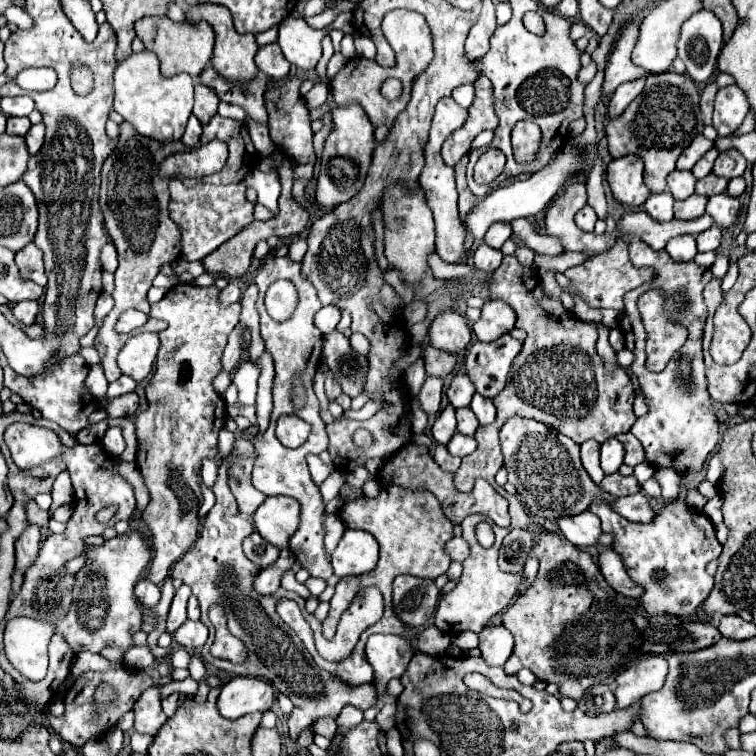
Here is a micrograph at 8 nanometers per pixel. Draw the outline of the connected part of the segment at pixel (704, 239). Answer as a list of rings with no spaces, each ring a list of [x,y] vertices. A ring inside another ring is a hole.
[[[713,226],[705,232],[701,232],[697,236],[697,250],[699,252],[709,252],[709,250],[717,250],[721,244],[721,230],[719,226]]]

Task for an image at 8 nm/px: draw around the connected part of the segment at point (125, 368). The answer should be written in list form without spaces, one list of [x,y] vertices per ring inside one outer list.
[[[155,332],[137,334],[123,346],[117,364],[123,374],[141,382],[143,378],[149,376],[153,362],[157,358],[157,350],[159,350],[159,336]]]

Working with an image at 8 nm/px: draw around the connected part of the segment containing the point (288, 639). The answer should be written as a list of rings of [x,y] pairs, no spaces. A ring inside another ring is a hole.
[[[231,458],[221,462],[219,476],[213,484],[213,492],[217,496],[217,502],[209,510],[209,514],[205,516],[199,538],[195,540],[191,550],[179,562],[175,562],[171,578],[179,578],[183,584],[187,584],[199,600],[201,622],[209,628],[209,640],[201,648],[203,660],[221,668],[221,670],[227,670],[227,672],[233,672],[233,674],[239,674],[239,676],[263,678],[269,684],[273,684],[275,690],[289,696],[295,708],[289,714],[287,726],[289,726],[289,736],[295,740],[299,736],[299,732],[303,728],[311,726],[319,716],[337,718],[341,708],[347,706],[347,704],[351,704],[355,708],[361,708],[361,710],[371,708],[377,700],[377,694],[375,694],[373,684],[349,686],[349,684],[341,682],[339,678],[331,676],[329,672],[321,670],[313,662],[311,654],[305,650],[303,642],[295,636],[295,632],[291,632],[291,628],[287,628],[287,624],[283,624],[283,620],[275,612],[275,604],[277,604],[279,598],[291,598],[303,610],[303,616],[313,630],[314,640],[323,636],[321,634],[321,622],[317,622],[313,614],[305,612],[305,600],[299,594],[293,592],[293,594],[285,594],[285,596],[263,596],[263,594],[255,592],[253,582],[255,582],[255,576],[259,574],[259,568],[255,568],[255,564],[247,556],[243,556],[241,542],[243,542],[245,536],[241,534],[241,528],[227,528],[227,526],[251,526],[251,522],[245,520],[241,516],[241,512],[237,510],[235,496],[229,490],[229,484],[227,484],[227,480],[229,480],[227,468],[231,468]],[[213,604],[219,604],[219,606],[225,608],[227,622],[229,622],[229,632],[245,642],[245,648],[247,648],[245,662],[235,664],[235,666],[221,666],[221,662],[213,660],[213,656],[209,652],[209,648],[213,644],[213,628],[211,628],[211,622],[209,622],[209,608]]]

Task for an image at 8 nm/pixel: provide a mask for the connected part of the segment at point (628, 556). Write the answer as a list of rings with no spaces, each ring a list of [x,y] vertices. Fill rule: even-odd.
[[[673,500],[673,502],[667,502],[655,514],[653,522],[649,522],[649,524],[625,524],[625,518],[619,516],[617,512],[613,512],[611,508],[607,508],[605,502],[593,502],[589,510],[601,518],[603,532],[615,532],[613,550],[627,564],[629,576],[645,588],[645,594],[639,598],[639,602],[643,604],[647,614],[673,614],[673,616],[685,614],[687,616],[687,614],[693,614],[697,610],[697,606],[709,596],[709,592],[713,588],[713,576],[709,576],[705,572],[705,566],[709,560],[717,558],[721,554],[721,544],[715,538],[715,528],[713,528],[711,520],[703,512],[689,508],[685,504],[685,500]]]

